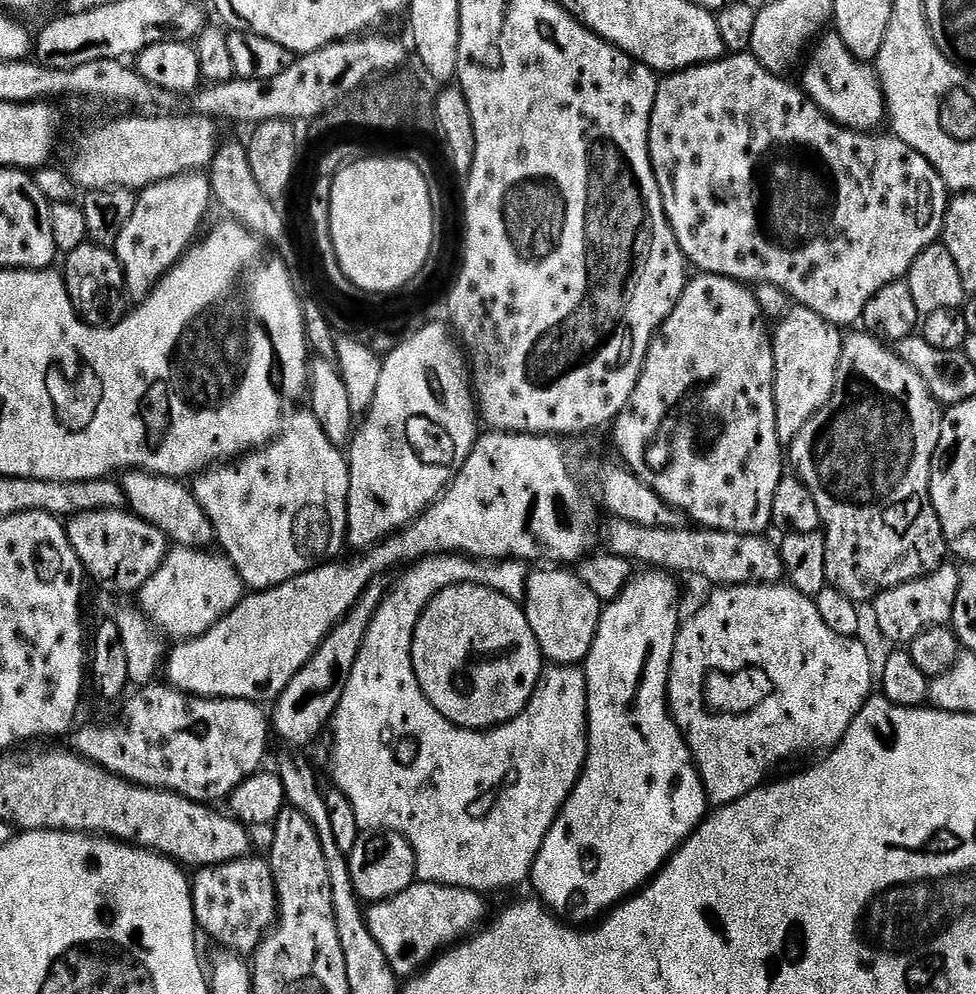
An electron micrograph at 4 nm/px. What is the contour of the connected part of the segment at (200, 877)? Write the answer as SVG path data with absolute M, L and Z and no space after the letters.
M249 854L212 868L201 868L191 881L197 929L217 940L221 949L241 954L255 953L266 933L275 925L278 911L271 863L265 857L263 860Z

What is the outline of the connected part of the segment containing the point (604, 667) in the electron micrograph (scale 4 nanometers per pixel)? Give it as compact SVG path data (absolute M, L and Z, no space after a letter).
M644 570L641 574L633 575L628 585L620 591L619 596L611 601L600 613L600 625L596 631L594 642L590 646L590 654L584 659L583 670L588 691L588 753L582 774L568 795L568 801L562 806L554 826L546 834L542 842L542 850L538 850L538 858L532 867L530 885L535 895L545 908L551 910L561 920L573 925L584 926L625 901L630 896L635 896L643 889L644 885L668 863L668 860L681 846L686 843L689 836L699 828L704 817L709 815L710 805L708 796L704 793L704 784L700 781L700 772L696 769L696 761L692 752L684 741L684 735L674 722L668 707L668 675L672 669L672 655L676 631L680 629L682 615L680 616L680 588L676 585L677 577L663 570Z

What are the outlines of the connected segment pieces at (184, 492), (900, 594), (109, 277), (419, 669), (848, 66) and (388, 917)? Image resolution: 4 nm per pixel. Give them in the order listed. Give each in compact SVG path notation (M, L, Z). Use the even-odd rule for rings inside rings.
M129 470L123 473L124 499L133 516L156 524L173 545L181 548L211 549L216 544L214 522L206 518L206 510L198 506L198 498L183 479L156 476L153 472Z
M946 562L936 572L929 576L923 576L921 580L911 580L894 590L886 590L882 595L871 601L870 608L876 615L876 628L888 640L893 640L893 645L904 646L909 640L913 640L922 630L933 628L939 624L947 625L952 619L954 602L958 598L958 582L960 581L960 568L955 563Z
M89 242L78 246L78 250L67 253L63 260L62 275L66 282L66 290L70 294L70 302L75 306L80 319L92 328L120 323L126 315L124 265L114 255L113 249ZM104 260L108 260L108 269L105 270L104 276L96 276L96 268L102 267Z
M470 583L452 584L437 594L430 606L426 606L416 623L412 661L418 682L433 706L459 728L477 730L495 728L514 719L535 694L540 673L546 667L538 638L534 638L534 630L530 630L523 607L500 592Z
M834 30L821 35L815 41L811 52L812 57L804 68L802 91L831 120L843 124L845 128L855 128L858 132L879 129L881 127L879 124L885 123L886 109L884 92L880 88L880 79L876 76L875 67L871 63L854 58L854 54L846 50L846 42L842 42L842 38Z
M417 882L394 898L367 905L370 934L374 934L374 942L382 946L382 954L386 954L397 977L411 978L423 972L446 946L473 935L485 923L489 912L484 900L481 893L469 888Z

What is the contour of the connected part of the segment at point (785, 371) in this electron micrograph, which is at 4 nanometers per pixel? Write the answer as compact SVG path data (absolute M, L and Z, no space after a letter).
M792 306L787 309L786 315L779 321L780 324L771 333L772 353L774 354L774 426L778 430L778 438L781 445L788 446L794 438L798 438L798 433L802 431L802 426L830 402L830 394L834 394L834 378L838 374L838 362L842 358L844 349L844 336L837 325L826 322L814 310Z

